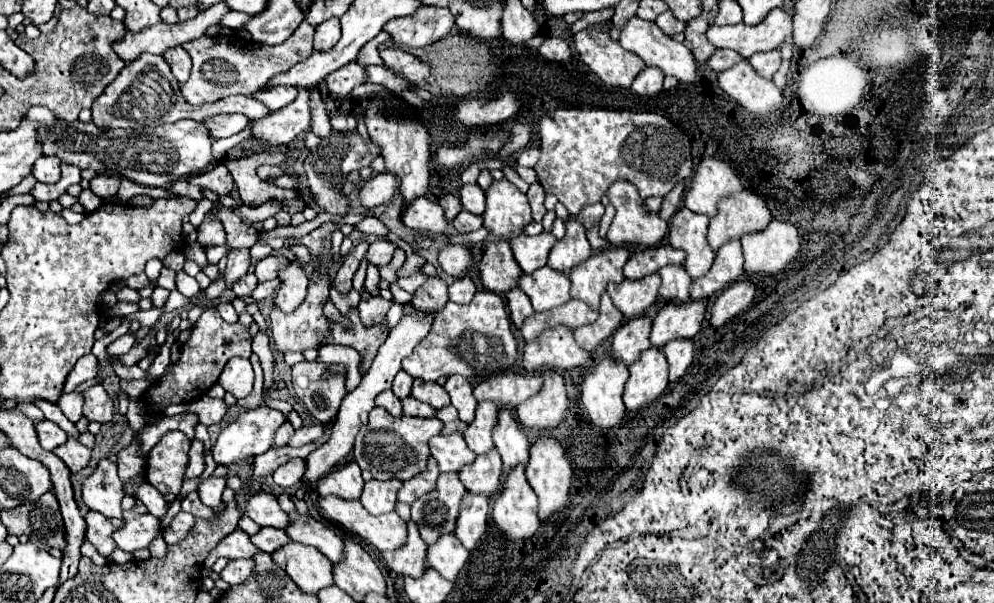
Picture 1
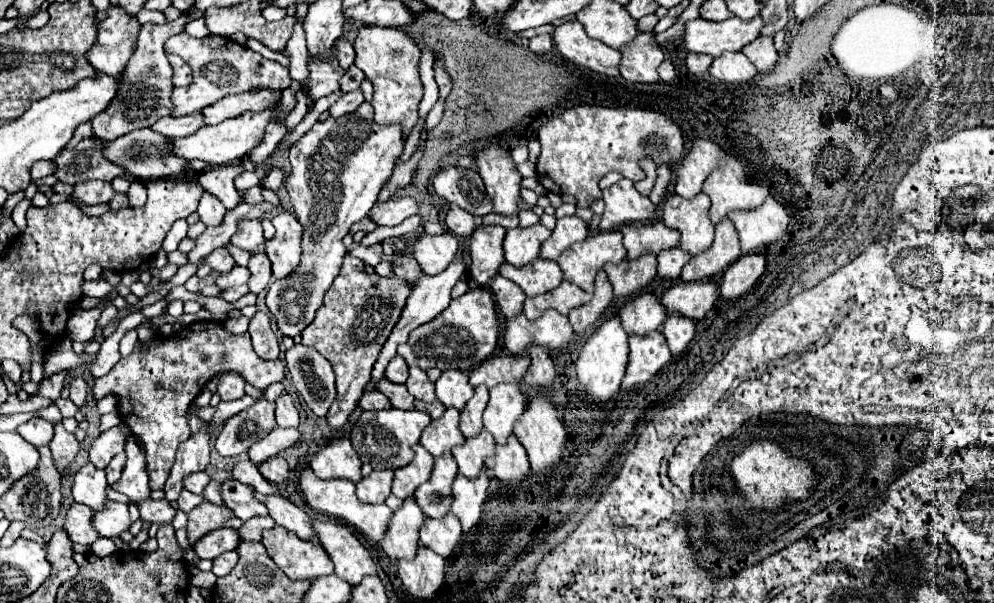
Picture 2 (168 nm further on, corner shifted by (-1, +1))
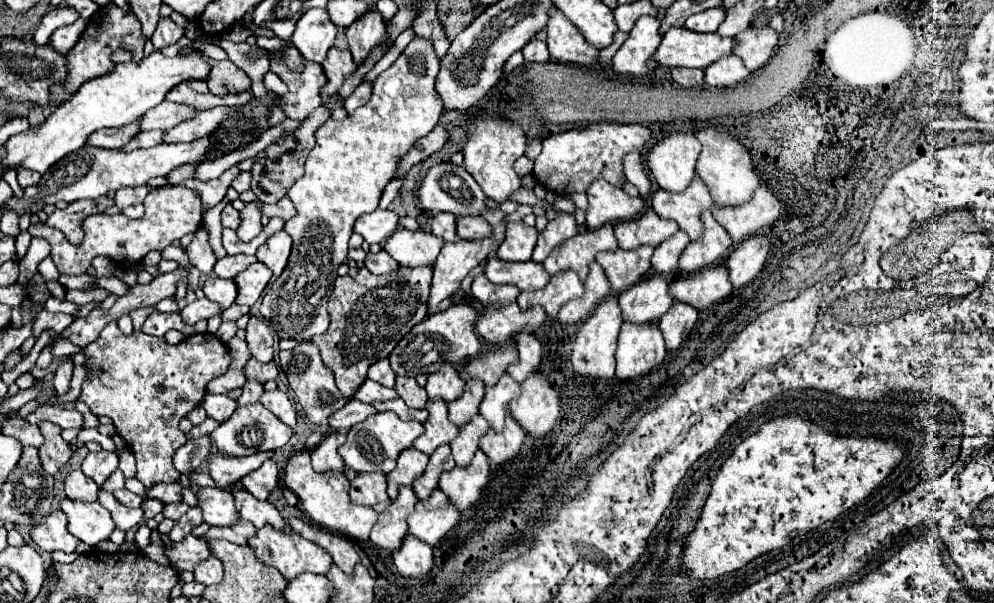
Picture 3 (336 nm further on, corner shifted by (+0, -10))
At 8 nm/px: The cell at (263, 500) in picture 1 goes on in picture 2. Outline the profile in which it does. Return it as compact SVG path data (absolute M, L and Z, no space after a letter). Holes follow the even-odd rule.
M224 480L220 486L220 494L224 506L240 520L250 520L256 514L268 514L264 504L254 498L254 490L248 484L242 484L238 480Z

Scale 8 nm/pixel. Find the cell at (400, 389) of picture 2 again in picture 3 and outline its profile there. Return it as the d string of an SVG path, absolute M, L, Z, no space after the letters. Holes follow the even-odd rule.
M367 379L359 391L355 393L355 399L359 401L365 401L365 403L375 403L375 401L391 401L391 399L397 399L397 391L395 389L389 389L389 387L383 387L371 379Z

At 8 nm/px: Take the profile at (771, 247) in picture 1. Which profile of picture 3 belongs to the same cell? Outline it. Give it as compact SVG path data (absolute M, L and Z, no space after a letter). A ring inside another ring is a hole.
M761 185L753 199L741 207L711 207L713 217L725 227L725 231L731 235L733 245L743 243L743 239L749 239L751 235L761 235L773 229L781 215L781 205L773 193Z

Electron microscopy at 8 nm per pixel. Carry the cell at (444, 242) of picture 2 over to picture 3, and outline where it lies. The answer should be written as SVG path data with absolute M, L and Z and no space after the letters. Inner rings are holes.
M397 229L383 249L405 267L433 267L439 251L443 249L445 241L425 233L425 231L407 231Z

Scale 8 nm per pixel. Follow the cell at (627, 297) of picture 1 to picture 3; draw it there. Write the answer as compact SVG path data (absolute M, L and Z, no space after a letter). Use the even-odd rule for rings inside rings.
M639 247L635 251L617 249L611 253L599 253L597 263L603 267L611 283L611 293L621 295L637 281L641 281L643 275L647 275L651 269L651 255L653 247Z

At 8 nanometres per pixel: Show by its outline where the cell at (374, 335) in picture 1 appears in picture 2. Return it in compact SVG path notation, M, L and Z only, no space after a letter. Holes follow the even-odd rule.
M346 256L340 268L340 274L332 282L330 290L324 296L324 304L316 312L312 324L302 330L302 344L316 348L324 358L332 364L336 374L336 390L338 396L328 410L328 422L334 428L346 424L348 416L354 412L360 400L360 392L364 392L370 382L372 366L380 354L380 348L388 340L392 328L400 320L404 304L412 294L412 284L396 278L386 278L386 294L384 280L378 274L366 274L364 262L354 256Z

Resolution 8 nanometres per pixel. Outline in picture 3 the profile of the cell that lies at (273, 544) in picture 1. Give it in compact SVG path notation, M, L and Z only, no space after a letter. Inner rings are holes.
M239 519L235 525L229 525L229 527L211 527L205 537L207 539L227 539L231 543L245 545L245 543L249 543L249 539L253 535L257 535L257 529L253 527L253 523Z

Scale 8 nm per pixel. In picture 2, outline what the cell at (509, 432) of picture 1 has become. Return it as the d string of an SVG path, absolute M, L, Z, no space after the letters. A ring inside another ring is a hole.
M498 384L490 390L490 400L482 418L484 428L492 432L498 444L504 444L504 440L512 434L520 412L524 412L524 406L526 396L520 384Z

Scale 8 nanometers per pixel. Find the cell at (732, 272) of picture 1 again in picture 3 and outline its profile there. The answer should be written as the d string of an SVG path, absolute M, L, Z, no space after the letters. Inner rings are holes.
M705 211L701 219L705 225L703 237L695 243L689 243L679 259L679 267L685 275L699 273L707 267L715 267L733 249L729 233L713 219L711 211Z

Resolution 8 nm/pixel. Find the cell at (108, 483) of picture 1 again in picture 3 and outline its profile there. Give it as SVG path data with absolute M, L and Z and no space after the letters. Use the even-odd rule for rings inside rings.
M73 471L65 479L65 495L69 499L81 499L83 503L93 503L97 501L97 493L99 493L99 485L83 471Z

